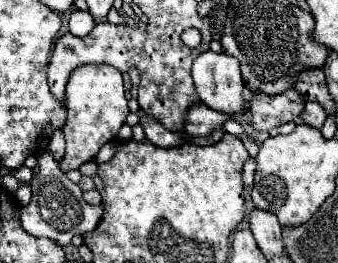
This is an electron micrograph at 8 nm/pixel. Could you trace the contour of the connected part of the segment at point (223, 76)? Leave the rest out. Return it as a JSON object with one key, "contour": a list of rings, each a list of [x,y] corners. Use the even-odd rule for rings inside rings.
{"contour":[[[201,53],[195,61],[193,61],[193,83],[195,83],[195,91],[201,99],[201,103],[205,103],[209,109],[213,111],[221,111],[227,113],[231,117],[235,115],[243,115],[245,113],[245,99],[243,99],[243,79],[241,79],[241,71],[239,71],[239,61],[231,55],[225,53]]]}

